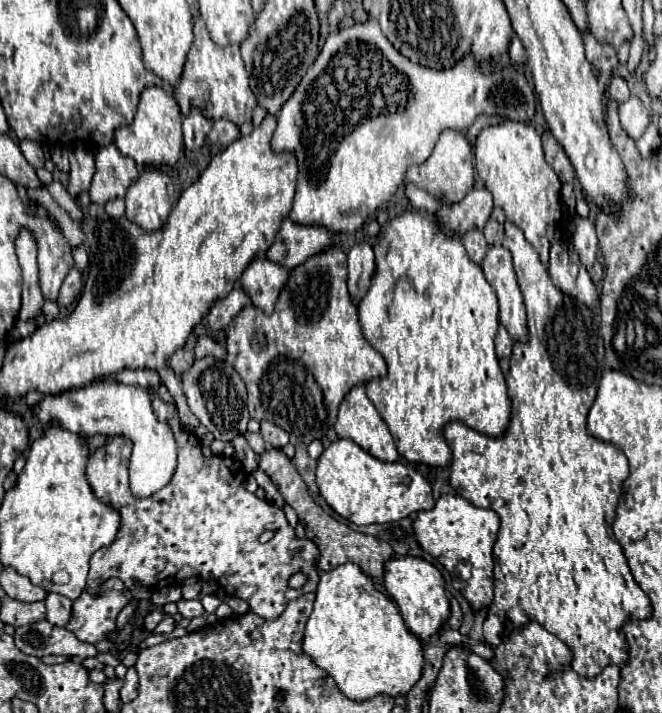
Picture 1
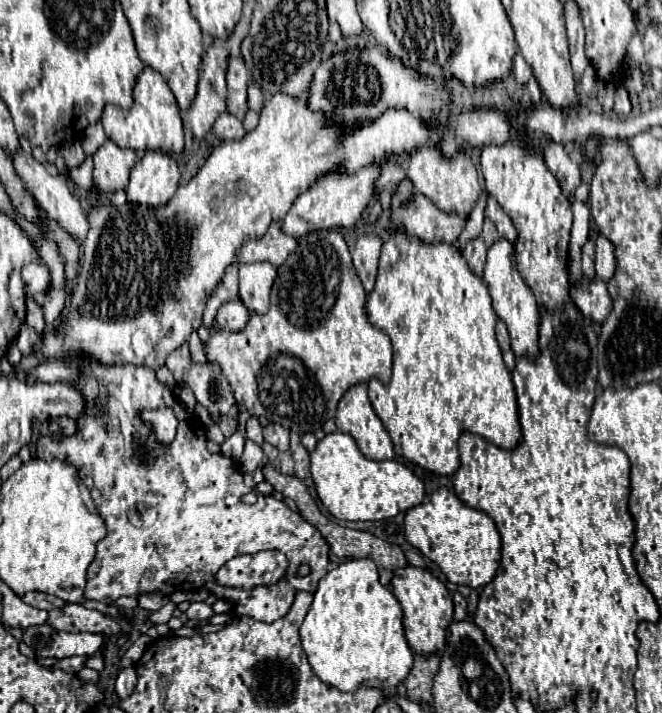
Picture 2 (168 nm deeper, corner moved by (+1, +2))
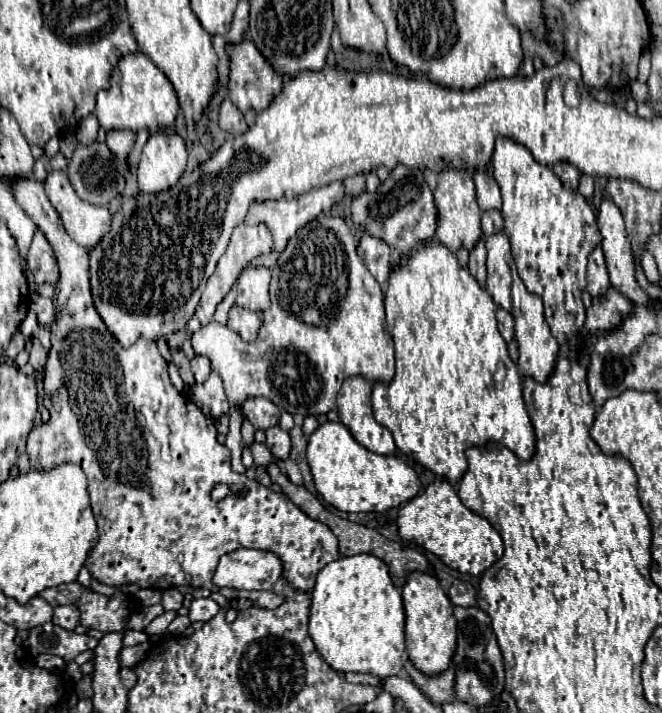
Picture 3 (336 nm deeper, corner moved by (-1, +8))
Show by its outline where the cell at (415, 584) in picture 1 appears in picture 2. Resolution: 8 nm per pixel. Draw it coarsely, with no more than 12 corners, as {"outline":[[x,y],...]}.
{"outline":[[394,571],[408,645],[434,653],[454,613],[450,591],[430,571]]}

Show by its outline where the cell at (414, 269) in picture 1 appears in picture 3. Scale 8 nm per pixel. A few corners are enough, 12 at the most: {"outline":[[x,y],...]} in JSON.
{"outline":[[438,241],[386,289],[372,411],[452,485],[536,451],[490,293]]}

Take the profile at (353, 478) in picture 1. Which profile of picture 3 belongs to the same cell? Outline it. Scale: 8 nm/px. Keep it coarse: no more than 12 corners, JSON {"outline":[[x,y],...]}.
{"outline":[[338,421],[308,439],[316,491],[338,511],[386,511],[420,491],[394,455]]}

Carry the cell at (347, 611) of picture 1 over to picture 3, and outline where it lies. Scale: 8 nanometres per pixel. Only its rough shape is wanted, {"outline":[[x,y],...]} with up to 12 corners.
{"outline":[[340,557],[310,637],[336,671],[398,675],[404,605],[388,565]]}

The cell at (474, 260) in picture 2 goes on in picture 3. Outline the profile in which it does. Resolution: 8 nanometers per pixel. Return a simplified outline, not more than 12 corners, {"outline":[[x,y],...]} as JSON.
{"outline":[[484,241],[470,251],[470,273],[486,287]]}

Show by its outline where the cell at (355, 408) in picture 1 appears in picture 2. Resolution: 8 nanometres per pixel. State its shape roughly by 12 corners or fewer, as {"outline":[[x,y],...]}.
{"outline":[[366,383],[352,385],[334,423],[354,437],[364,457],[394,459]]}

